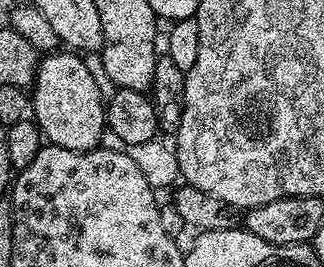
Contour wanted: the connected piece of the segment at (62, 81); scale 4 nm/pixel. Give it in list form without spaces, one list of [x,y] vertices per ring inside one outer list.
[[[50,52],[39,61],[32,87],[33,121],[51,146],[93,150],[101,143],[98,141],[106,130],[106,102],[100,96],[100,88],[96,88],[93,69],[86,67],[82,58],[85,57],[74,52]]]

